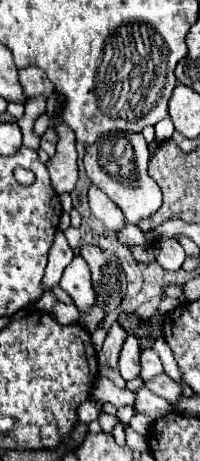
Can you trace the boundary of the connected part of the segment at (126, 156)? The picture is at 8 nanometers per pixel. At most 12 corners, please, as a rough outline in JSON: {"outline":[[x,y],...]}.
{"outline":[[106,133],[84,167],[138,223],[162,205],[142,133]]}

